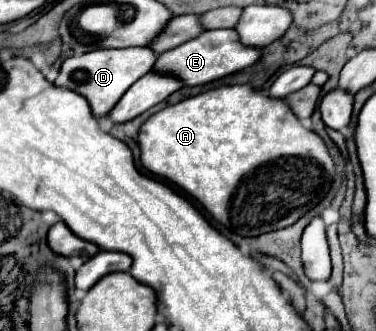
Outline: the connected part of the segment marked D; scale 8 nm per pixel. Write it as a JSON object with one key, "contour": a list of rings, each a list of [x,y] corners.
{"contour":[[[149,47],[95,49],[95,51],[89,51],[83,55],[71,55],[61,63],[59,77],[55,79],[55,85],[83,95],[91,107],[91,113],[95,117],[103,117],[113,109],[113,105],[117,105],[121,95],[137,79],[141,79],[141,75],[151,71],[155,59],[157,59],[157,53],[153,53],[153,49],[149,49]]]}

